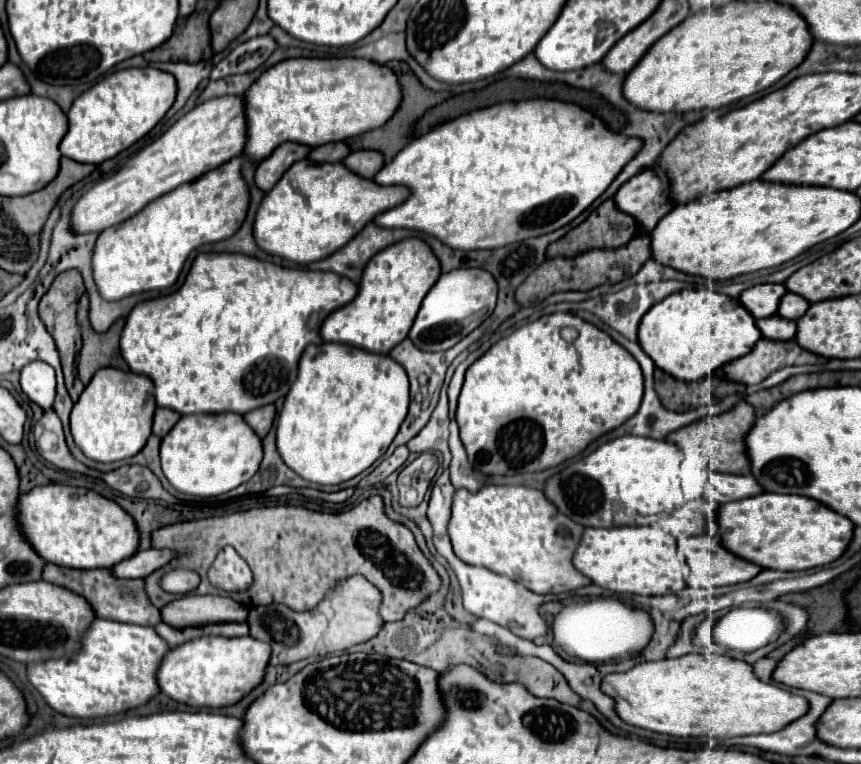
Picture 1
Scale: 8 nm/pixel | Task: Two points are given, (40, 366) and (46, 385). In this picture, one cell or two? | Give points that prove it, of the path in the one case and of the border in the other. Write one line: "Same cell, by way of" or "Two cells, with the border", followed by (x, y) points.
Same cell, by way of (43, 376)

